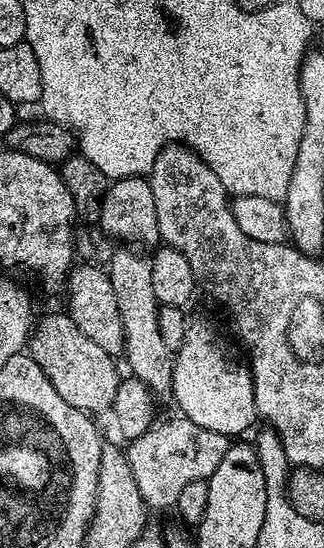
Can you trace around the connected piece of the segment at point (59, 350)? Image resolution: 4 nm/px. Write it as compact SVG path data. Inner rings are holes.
M68 313L51 314L42 321L40 319L30 335L27 350L69 406L88 414L106 413L112 407L121 379L115 366L116 359L103 351L99 344L92 343Z

